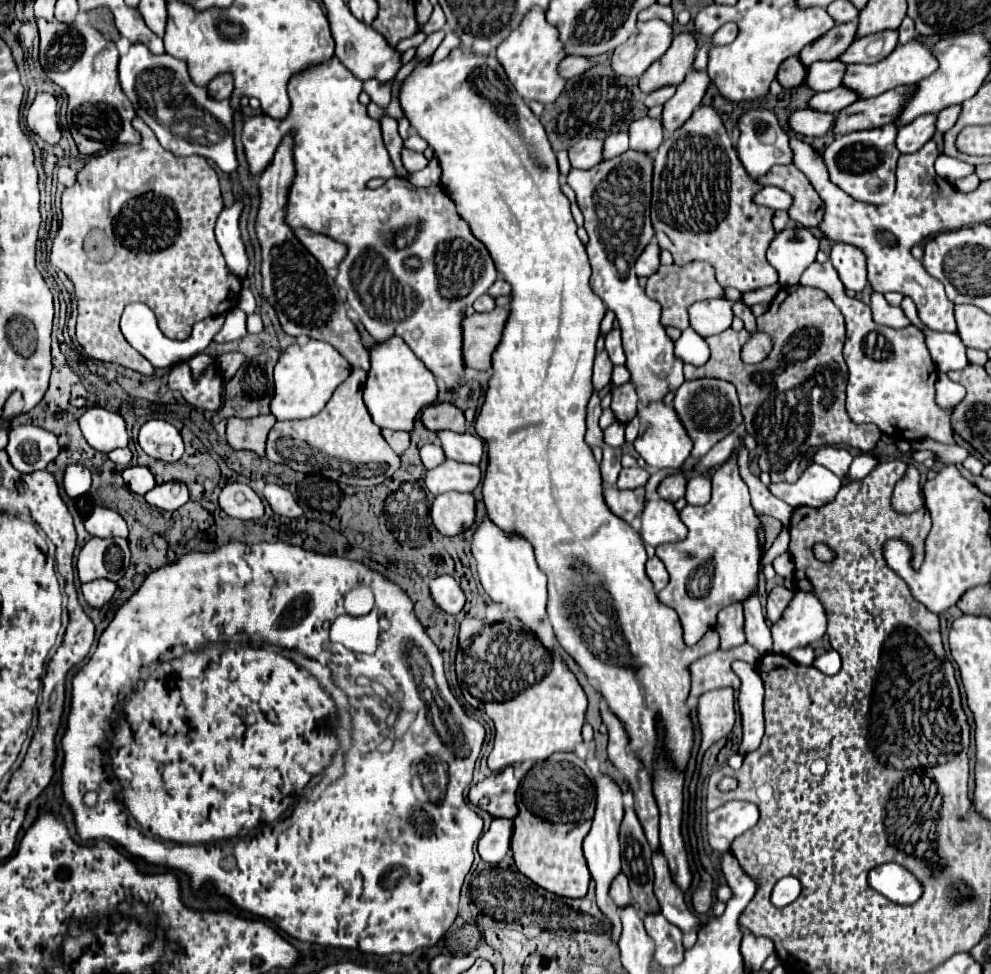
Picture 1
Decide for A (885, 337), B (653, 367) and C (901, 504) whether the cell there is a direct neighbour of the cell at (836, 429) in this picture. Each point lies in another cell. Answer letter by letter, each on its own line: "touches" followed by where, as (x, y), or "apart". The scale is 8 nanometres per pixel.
A: touches (843, 356)
B: touches (682, 373)
C: apart

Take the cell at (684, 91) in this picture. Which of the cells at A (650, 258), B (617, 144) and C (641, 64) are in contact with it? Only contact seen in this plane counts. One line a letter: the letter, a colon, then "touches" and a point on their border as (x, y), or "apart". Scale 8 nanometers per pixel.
A: apart
B: apart
C: apart

